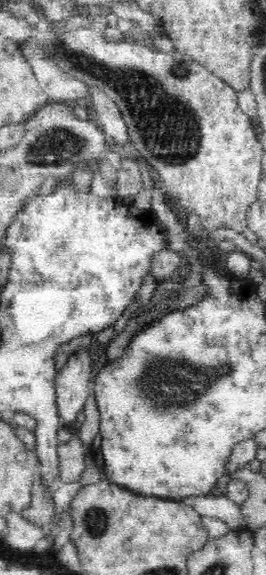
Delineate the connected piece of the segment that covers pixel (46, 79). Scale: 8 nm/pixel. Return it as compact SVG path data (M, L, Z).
M38 36L28 38L21 45L22 54L30 61L38 84L45 90L51 102L78 100L90 96L90 86L62 72L49 58L43 57L39 49Z

